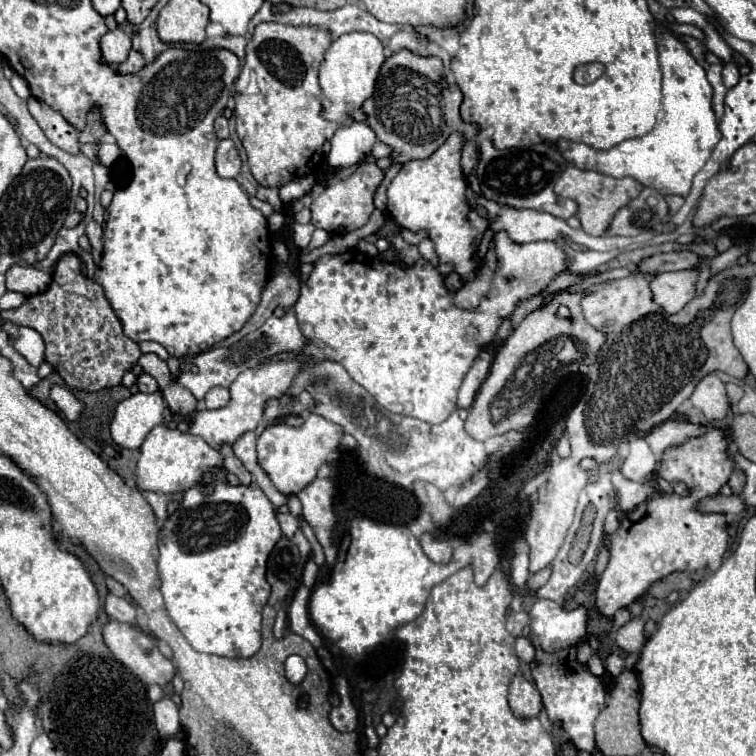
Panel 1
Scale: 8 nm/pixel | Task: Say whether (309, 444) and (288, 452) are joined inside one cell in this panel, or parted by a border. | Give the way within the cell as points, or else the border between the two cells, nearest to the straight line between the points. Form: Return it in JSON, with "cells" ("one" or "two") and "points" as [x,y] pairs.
{"cells":"one","points":[[301,452]]}

